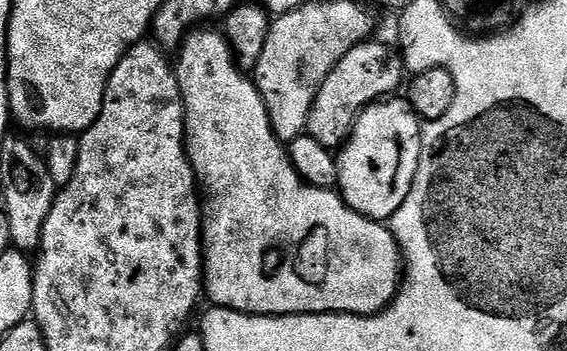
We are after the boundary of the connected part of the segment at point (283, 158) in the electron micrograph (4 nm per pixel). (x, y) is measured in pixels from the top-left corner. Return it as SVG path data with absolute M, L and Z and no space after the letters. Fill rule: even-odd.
M205 26L200 30L193 30L188 33L189 36L185 40L185 45L181 48L181 57L175 60L175 67L177 69L177 81L179 82L179 90L181 97L185 103L185 150L189 153L189 161L193 167L193 172L197 176L197 183L199 185L199 195L201 201L201 239L203 241L203 288L213 299L212 303L218 308L230 308L236 312L248 312L251 316L318 316L324 312L339 312L343 316L373 316L376 312L381 312L383 309L388 308L392 304L393 299L397 297L397 290L401 287L403 279L403 257L401 254L401 247L397 244L397 239L393 236L392 231L384 223L369 220L363 214L359 214L355 210L351 210L346 206L344 200L336 191L328 188L316 188L310 184L306 184L302 180L301 175L295 170L295 166L291 162L286 145L273 133L273 127L269 121L267 114L267 106L263 102L263 98L259 94L256 83L246 73L242 72L237 66L237 61L233 58L233 51L229 48L228 42L225 40L224 35L220 31L212 32L212 27Z

